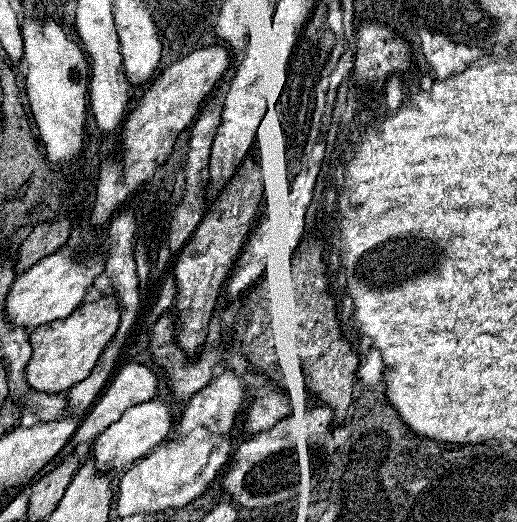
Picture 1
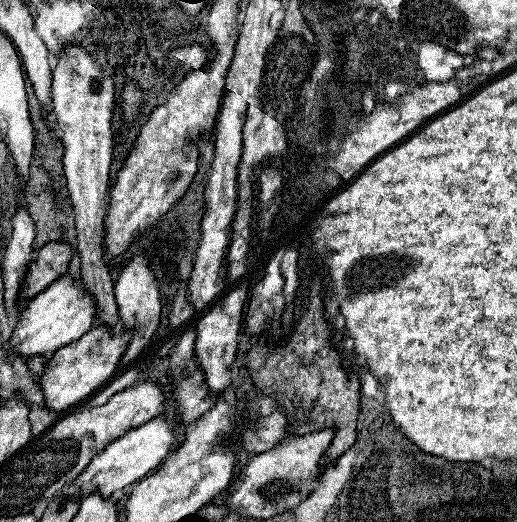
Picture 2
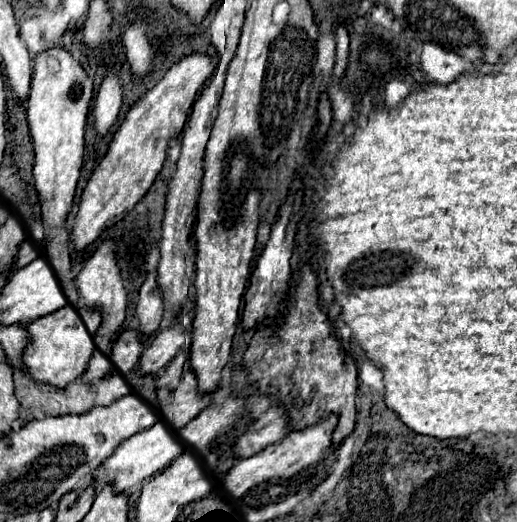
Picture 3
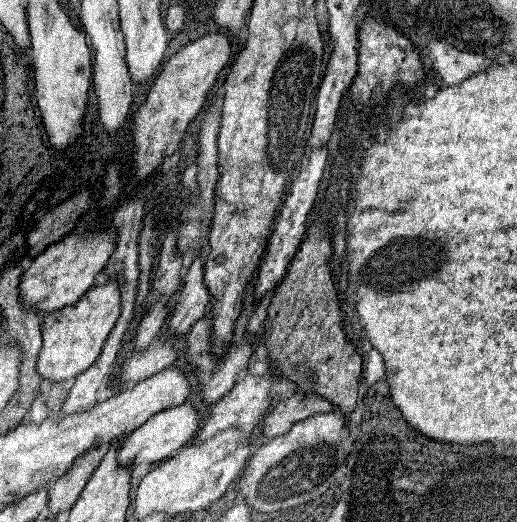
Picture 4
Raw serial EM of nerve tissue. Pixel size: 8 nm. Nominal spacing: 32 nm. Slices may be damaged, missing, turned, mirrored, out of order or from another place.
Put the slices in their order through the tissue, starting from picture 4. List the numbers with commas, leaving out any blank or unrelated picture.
4, 1, 3, 2

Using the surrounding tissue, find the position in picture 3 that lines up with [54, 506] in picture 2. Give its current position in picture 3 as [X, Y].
[67, 504]

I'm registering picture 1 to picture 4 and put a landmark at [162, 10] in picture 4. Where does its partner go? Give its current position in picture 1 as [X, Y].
[159, 18]

